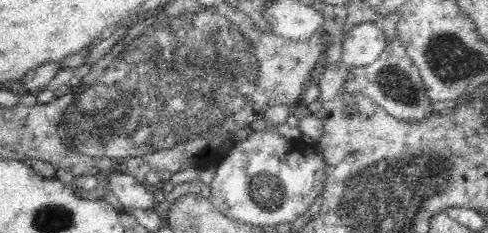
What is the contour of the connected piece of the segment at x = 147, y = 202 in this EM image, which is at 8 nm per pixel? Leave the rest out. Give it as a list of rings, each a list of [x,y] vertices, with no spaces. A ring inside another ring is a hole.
[[[115,171],[108,175],[108,191],[115,196],[122,208],[134,210],[159,209],[154,194],[129,173]]]

